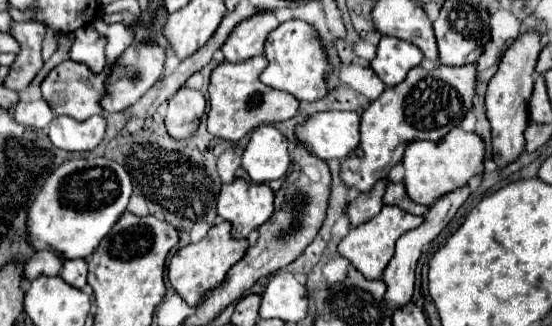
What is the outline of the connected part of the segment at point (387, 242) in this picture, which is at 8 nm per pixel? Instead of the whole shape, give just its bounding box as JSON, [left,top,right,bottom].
[338,207,424,279]

